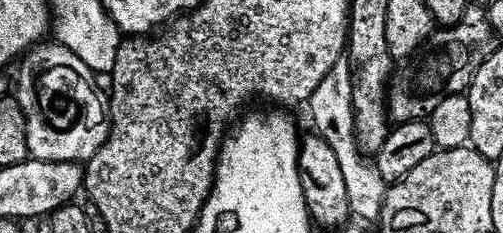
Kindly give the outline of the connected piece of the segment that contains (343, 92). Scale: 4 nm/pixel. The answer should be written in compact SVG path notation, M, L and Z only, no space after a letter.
M343 57L324 73L324 81L316 85L316 89L311 93L308 100L310 107L310 119L314 122L313 130L321 139L328 141L332 148L332 153L336 153L336 161L340 161L340 169L344 173L344 185L348 188L348 197L351 201L358 201L361 195L366 195L370 191L370 186L374 183L370 195L374 201L380 201L386 196L387 184L378 177L377 171L364 158L356 145L354 136L354 110L352 109L352 71L350 69L349 58Z

